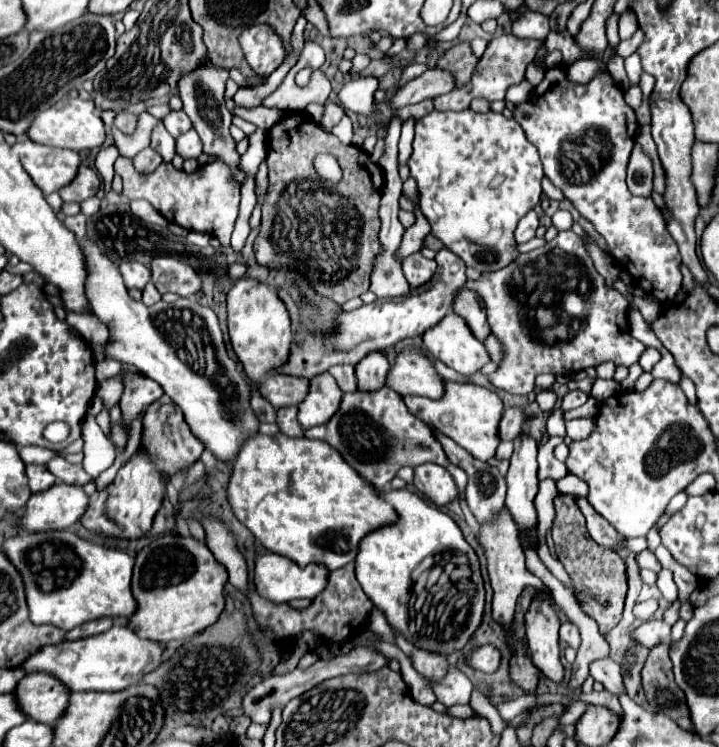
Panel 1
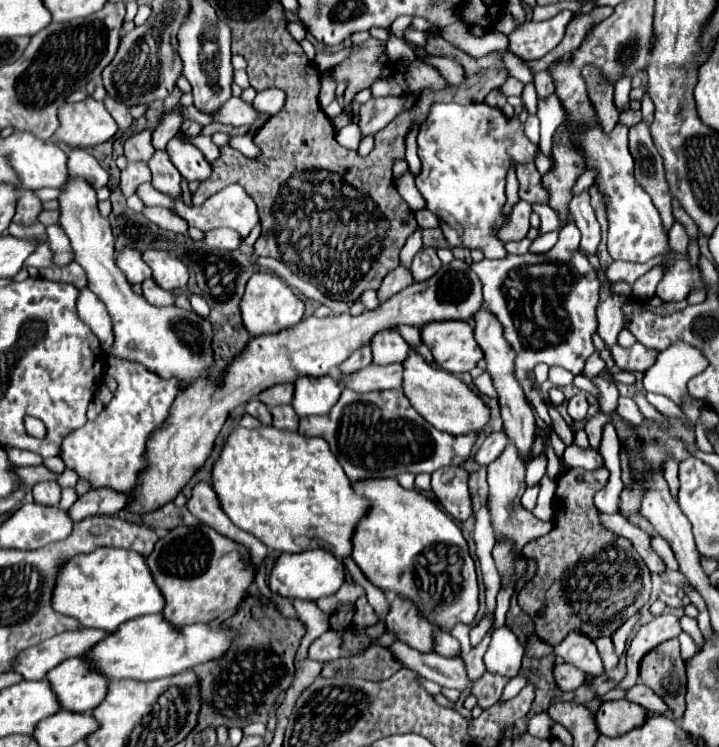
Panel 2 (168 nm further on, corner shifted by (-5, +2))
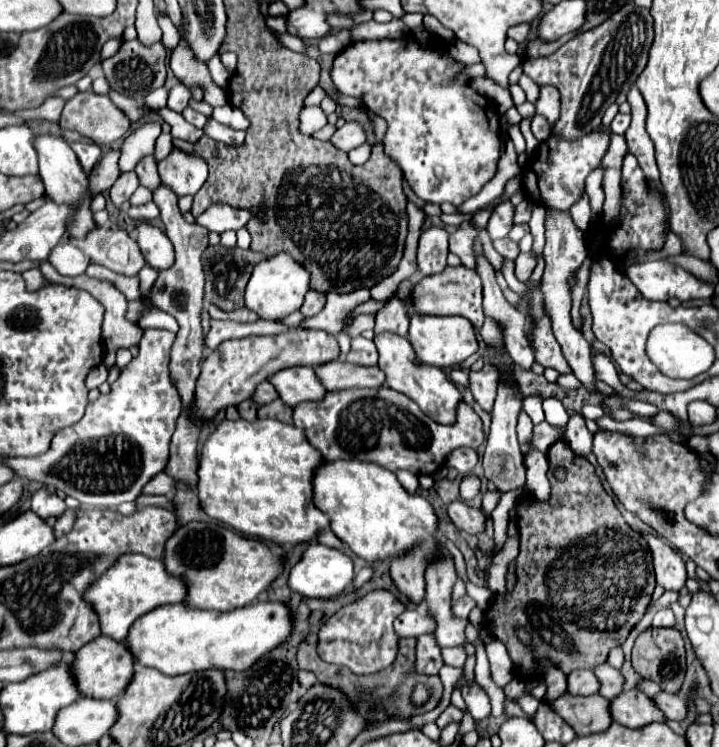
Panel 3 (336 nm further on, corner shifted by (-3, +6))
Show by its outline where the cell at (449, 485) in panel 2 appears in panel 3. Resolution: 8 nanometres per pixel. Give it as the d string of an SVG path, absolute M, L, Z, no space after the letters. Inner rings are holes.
M450 501L448 503L448 515L460 531L466 531L470 535L478 535L480 531L484 531L486 517L482 515L482 511L466 505L464 501Z

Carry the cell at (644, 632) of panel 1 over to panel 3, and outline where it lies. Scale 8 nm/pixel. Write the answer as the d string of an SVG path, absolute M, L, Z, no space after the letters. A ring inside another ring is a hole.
M670 607L660 609L654 615L654 619L652 619L652 627L674 627L674 625L676 625L676 617L674 617L674 613L672 613Z

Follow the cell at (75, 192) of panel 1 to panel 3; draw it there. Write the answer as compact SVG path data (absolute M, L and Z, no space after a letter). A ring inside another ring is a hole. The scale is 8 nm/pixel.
M70 143L70 147L72 147L72 151L76 153L76 157L78 157L82 169L84 169L86 173L90 173L90 171L98 165L98 161L100 161L100 147L98 147L98 145Z

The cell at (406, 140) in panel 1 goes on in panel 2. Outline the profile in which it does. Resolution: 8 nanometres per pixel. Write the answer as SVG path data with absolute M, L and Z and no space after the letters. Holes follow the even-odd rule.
M410 173L402 175L402 179L400 179L400 183L398 183L398 193L402 195L402 199L404 199L414 211L426 209L426 201L424 201L424 197L420 195L420 191L418 191L416 185L414 185L414 175L410 175Z

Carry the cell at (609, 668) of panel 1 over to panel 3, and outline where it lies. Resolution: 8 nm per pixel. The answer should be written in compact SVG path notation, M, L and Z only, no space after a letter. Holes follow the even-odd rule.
M658 693L652 697L656 707L664 713L666 719L684 719L686 717L686 699L670 693Z

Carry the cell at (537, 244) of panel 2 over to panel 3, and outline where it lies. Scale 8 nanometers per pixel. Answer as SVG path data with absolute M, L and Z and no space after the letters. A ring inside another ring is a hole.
M534 251L520 253L520 255L516 257L516 271L514 271L516 277L518 277L520 281L526 281L526 279L532 275L536 263L538 263L538 255L536 255Z

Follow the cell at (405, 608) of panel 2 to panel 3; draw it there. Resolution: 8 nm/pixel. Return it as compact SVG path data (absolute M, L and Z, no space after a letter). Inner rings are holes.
M414 553L414 557L402 557L402 561L390 563L390 577L396 589L414 605L424 601L424 569L426 565L422 565L422 557L418 557L418 553Z

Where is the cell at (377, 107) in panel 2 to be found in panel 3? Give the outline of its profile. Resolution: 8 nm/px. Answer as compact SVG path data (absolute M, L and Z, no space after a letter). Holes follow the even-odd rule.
M346 121L330 139L338 149L350 151L366 143L366 131L358 121Z

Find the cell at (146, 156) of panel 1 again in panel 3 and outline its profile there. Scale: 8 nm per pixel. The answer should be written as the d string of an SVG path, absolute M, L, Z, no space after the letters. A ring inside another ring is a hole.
M134 171L120 173L118 181L116 181L116 183L112 185L112 189L110 189L110 199L112 199L112 203L114 203L116 207L120 207L122 203L126 203L126 201L132 197L132 193L138 189L138 185L140 185L140 181L138 181L138 175L136 175Z

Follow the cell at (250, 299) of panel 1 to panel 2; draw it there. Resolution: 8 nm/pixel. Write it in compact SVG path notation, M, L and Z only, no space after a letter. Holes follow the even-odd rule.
M254 273L246 285L246 293L242 297L240 309L242 309L244 327L252 337L258 337L266 333L278 333L280 329L288 329L296 325L304 315L304 301L298 299L292 293L292 289L286 283L282 283L278 277L270 273Z

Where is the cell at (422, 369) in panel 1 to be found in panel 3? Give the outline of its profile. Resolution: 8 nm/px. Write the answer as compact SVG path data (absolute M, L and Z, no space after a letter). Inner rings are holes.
M334 359L332 363L318 367L316 373L328 391L354 387L382 387L386 383L386 377L378 365L362 367L340 359Z

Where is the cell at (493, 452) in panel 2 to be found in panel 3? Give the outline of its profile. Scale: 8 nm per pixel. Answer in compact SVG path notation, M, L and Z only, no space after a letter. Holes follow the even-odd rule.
M466 447L454 449L454 453L450 453L450 457L446 461L446 465L456 467L460 475L468 475L476 463L478 463L478 453L474 449L466 449Z

